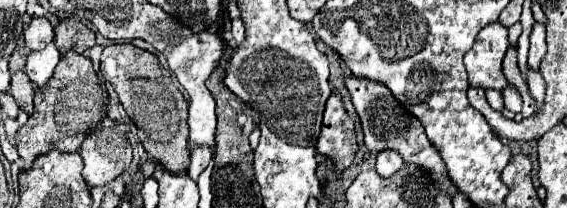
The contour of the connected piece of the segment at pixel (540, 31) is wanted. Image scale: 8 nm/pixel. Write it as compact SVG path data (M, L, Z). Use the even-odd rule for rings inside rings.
M534 22L532 34L530 34L530 54L528 54L528 64L530 68L538 70L542 56L546 54L546 38L544 38L544 24Z

